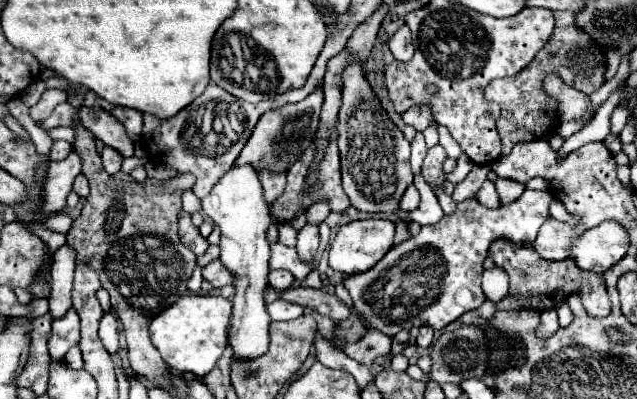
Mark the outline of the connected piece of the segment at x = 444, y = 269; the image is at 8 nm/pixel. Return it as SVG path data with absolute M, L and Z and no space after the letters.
M525 189L517 201L497 209L483 207L475 197L457 203L453 215L445 215L435 225L421 227L417 235L395 245L369 271L343 279L353 299L353 311L363 321L365 329L377 329L387 337L397 335L399 329L421 325L443 329L465 311L477 309L485 301L481 273L491 241L505 237L517 245L531 245L539 227L549 217L551 199L549 189Z

